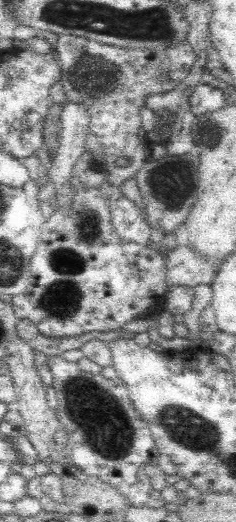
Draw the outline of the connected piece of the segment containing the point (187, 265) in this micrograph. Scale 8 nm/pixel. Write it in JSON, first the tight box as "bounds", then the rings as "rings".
{"bounds":[165,245,218,288],"rings":[[[180,245],[165,254],[165,283],[170,286],[193,288],[199,284],[210,286],[218,270],[217,262],[193,254],[190,247]]]}

